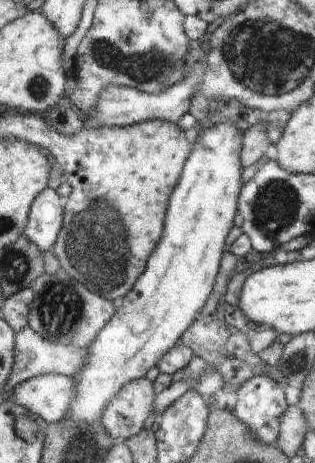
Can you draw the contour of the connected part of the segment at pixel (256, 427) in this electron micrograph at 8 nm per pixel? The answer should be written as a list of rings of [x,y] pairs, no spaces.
[[[267,375],[253,376],[238,390],[233,414],[245,422],[263,444],[277,444],[281,417],[288,404],[283,387]]]

